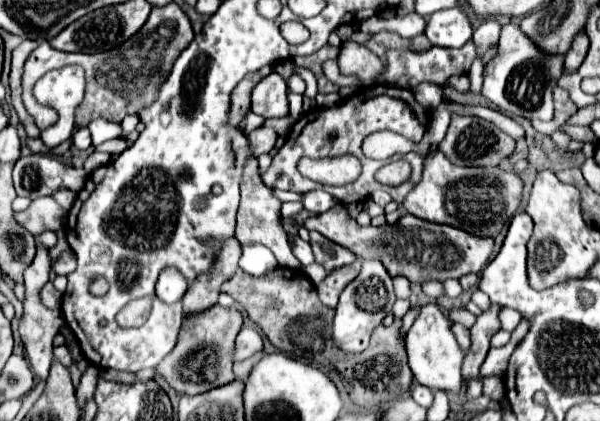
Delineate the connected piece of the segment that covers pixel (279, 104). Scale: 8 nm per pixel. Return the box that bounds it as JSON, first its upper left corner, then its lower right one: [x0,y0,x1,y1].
[251,74,289,118]

